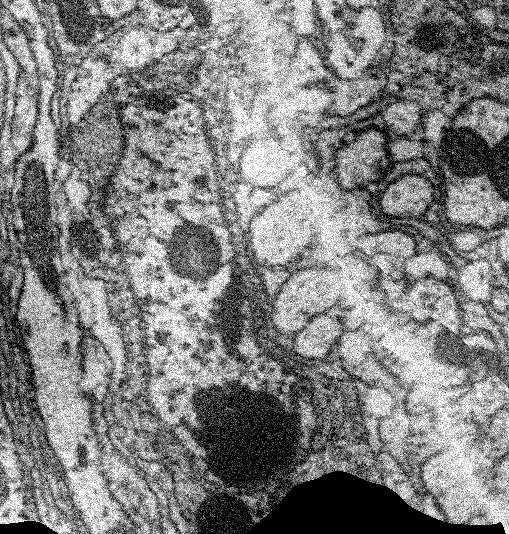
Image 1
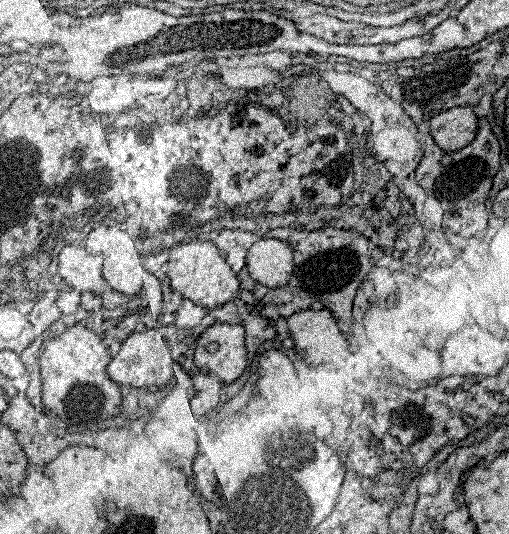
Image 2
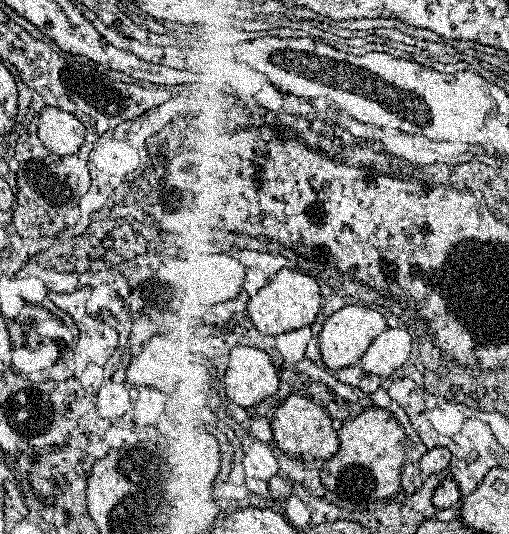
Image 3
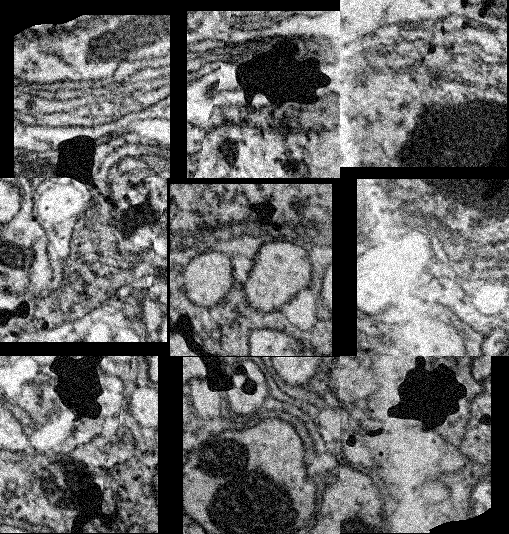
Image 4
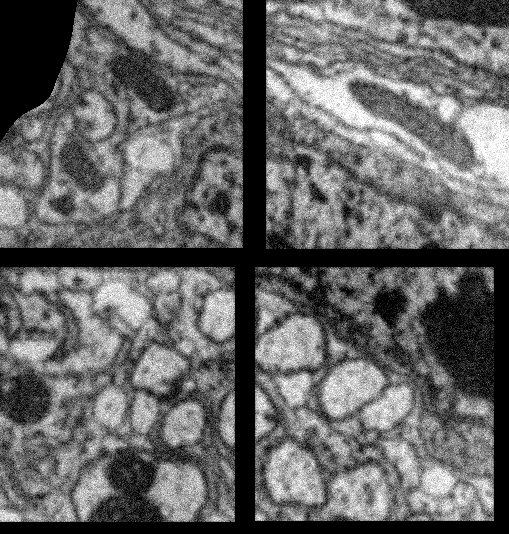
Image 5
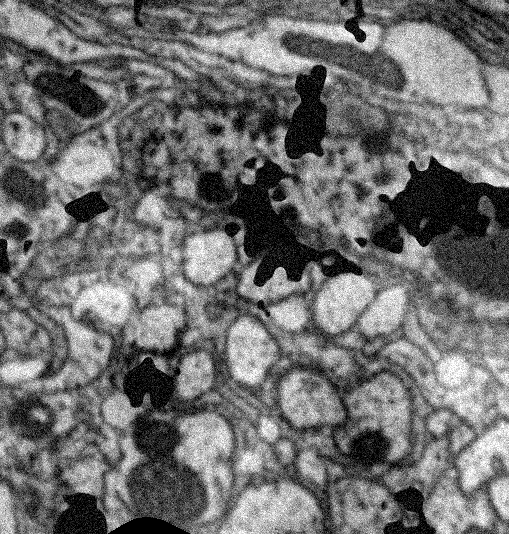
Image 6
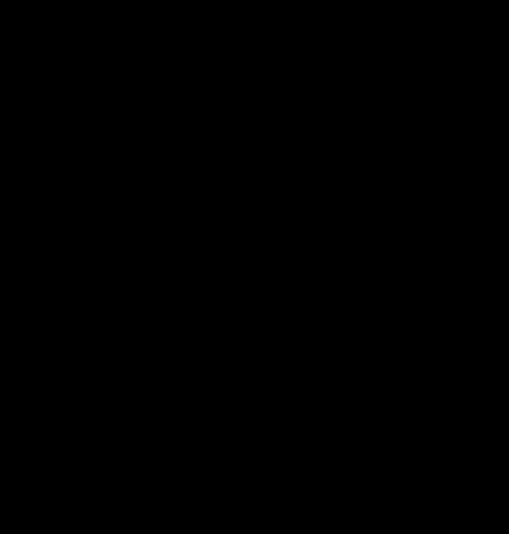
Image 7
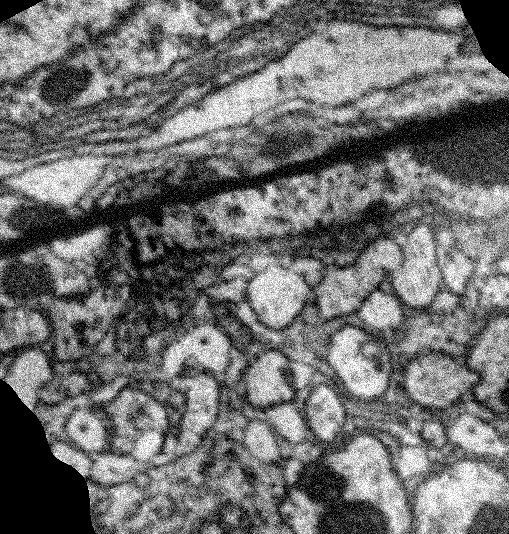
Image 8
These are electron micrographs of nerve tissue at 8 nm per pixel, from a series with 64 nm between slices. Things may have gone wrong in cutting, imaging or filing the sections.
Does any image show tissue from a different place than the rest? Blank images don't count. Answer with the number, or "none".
none

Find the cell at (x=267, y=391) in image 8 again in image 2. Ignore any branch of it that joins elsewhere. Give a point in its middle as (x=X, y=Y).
(x=317, y=337)

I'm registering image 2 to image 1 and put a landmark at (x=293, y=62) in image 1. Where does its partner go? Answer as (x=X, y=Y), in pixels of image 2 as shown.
(x=421, y=277)

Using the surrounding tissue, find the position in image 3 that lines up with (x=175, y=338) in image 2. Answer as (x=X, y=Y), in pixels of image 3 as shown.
(x=300, y=370)

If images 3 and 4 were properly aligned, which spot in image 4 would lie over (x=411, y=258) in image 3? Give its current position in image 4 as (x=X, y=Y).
(x=375, y=150)

